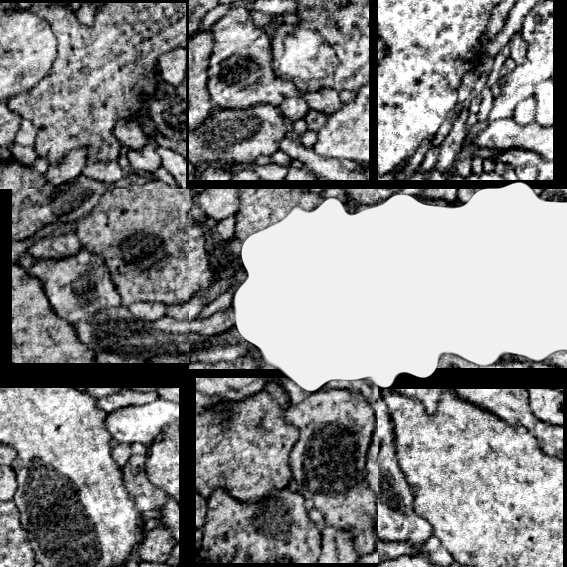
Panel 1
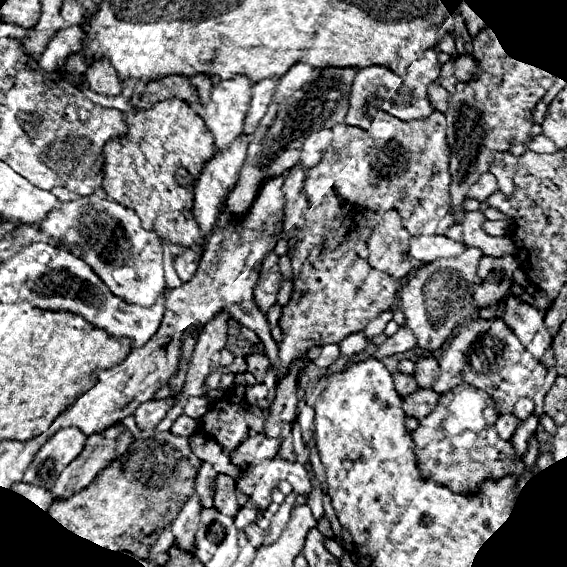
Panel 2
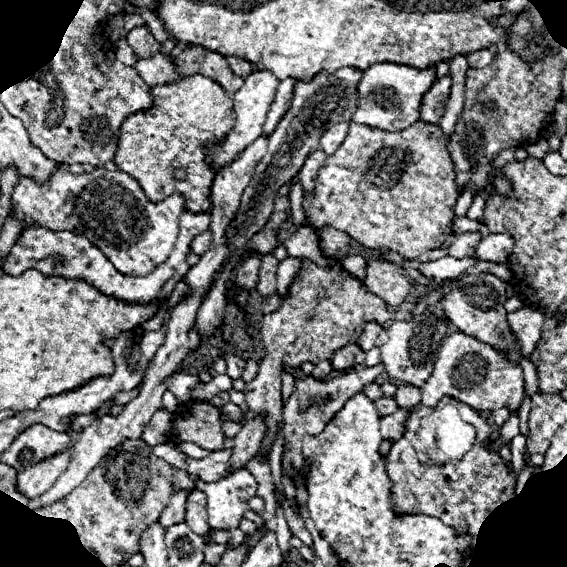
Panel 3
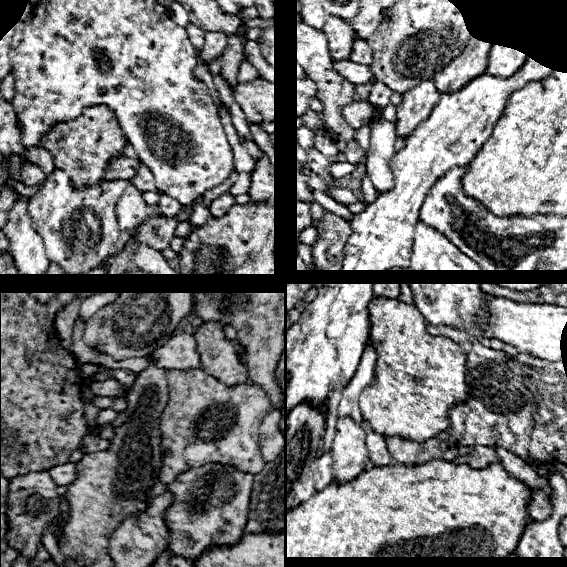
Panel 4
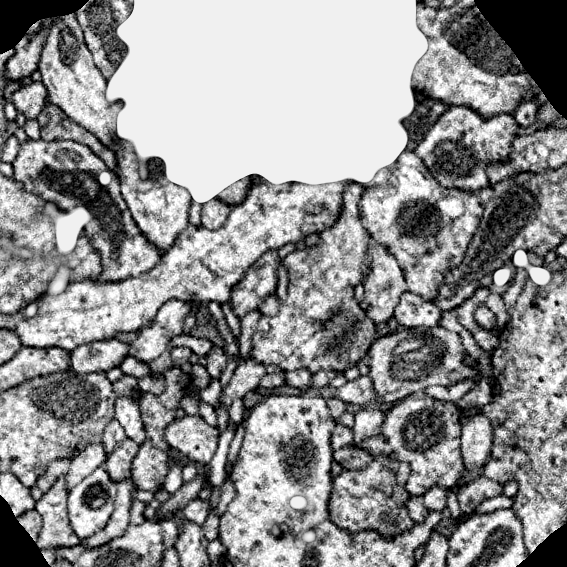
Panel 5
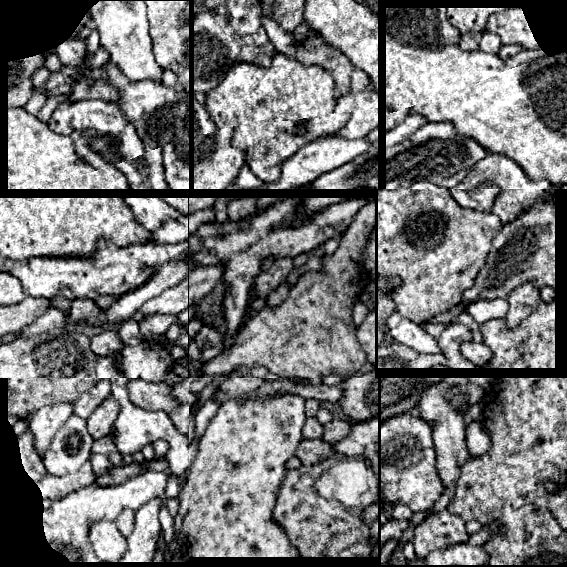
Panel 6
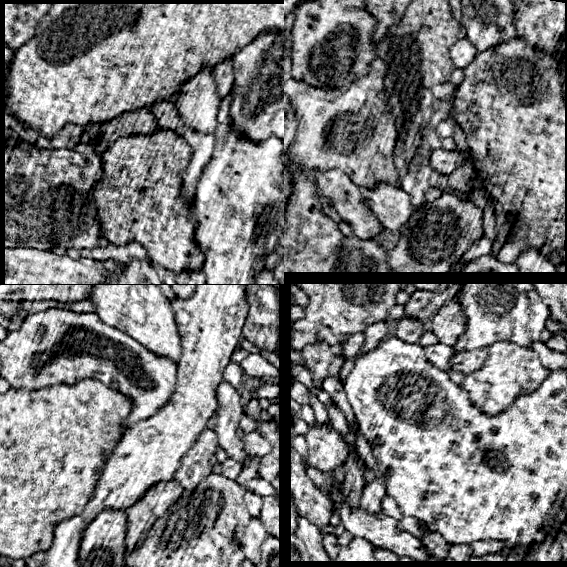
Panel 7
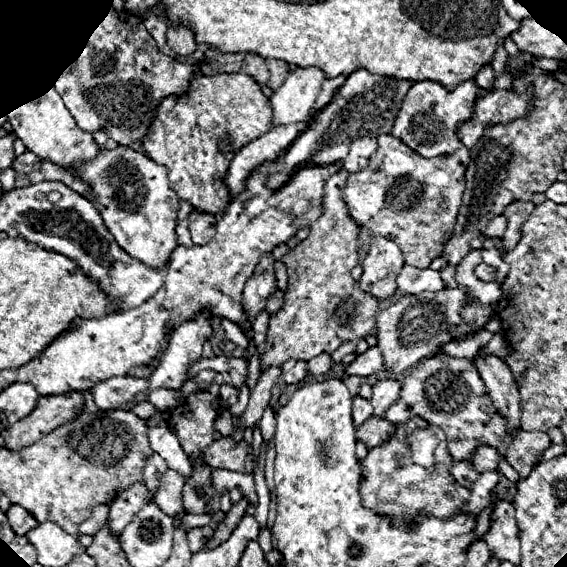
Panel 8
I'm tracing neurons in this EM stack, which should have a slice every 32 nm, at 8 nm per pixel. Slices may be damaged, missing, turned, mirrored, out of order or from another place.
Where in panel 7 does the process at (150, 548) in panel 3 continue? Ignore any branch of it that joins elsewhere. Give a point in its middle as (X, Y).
(252, 539)

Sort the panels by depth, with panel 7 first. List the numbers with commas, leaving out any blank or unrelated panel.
7, 4, 5, 8, 2, 6, 1, 3

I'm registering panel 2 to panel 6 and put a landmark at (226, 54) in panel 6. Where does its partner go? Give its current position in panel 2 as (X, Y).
(88, 144)

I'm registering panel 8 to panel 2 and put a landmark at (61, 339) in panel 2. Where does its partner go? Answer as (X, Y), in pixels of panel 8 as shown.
(51, 277)

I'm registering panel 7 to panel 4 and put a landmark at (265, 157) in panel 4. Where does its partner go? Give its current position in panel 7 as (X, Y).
(318, 395)

